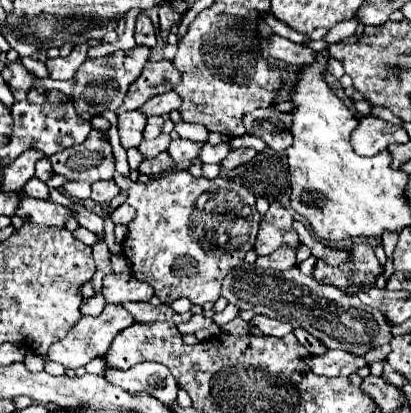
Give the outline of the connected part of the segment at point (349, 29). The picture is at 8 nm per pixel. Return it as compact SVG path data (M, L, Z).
M357 17L349 19L349 21L343 21L343 23L337 23L333 29L329 29L325 41L327 41L327 43L343 41L345 37L353 37L353 35L355 35L355 29L357 29Z

